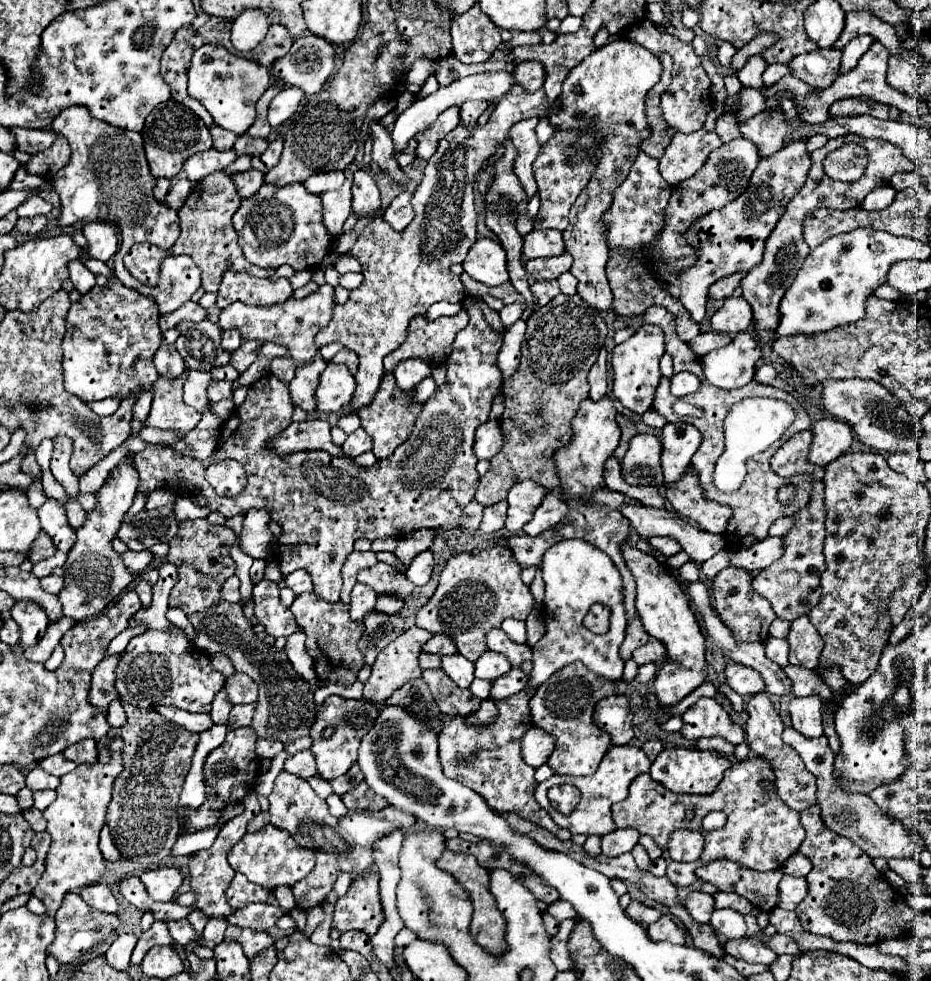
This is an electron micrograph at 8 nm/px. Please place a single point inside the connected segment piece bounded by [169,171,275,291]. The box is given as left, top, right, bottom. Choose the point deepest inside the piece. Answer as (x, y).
(207, 235)

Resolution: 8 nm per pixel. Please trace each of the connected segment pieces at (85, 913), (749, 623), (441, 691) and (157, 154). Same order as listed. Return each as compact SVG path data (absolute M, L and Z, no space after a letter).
M77 893L65 895L63 905L59 907L59 911L57 911L57 915L55 915L55 923L57 923L57 929L55 929L55 935L57 935L57 937L55 937L55 941L49 945L47 953L55 955L61 965L73 963L81 953L89 951L95 943L99 943L99 941L103 941L105 937L109 937L109 935L121 925L121 921L117 919L117 915L101 913L101 911L89 907Z
M725 567L717 573L717 579L711 581L711 607L719 619L729 627L729 631L743 643L759 641L763 643L769 637L769 625L775 619L775 613L767 599L761 599L751 587L753 575L735 567Z
M425 669L423 679L435 697L437 707L445 715L465 717L465 715L477 711L477 707L481 705L479 697L475 697L469 689L457 687L441 669Z
M177 101L161 103L161 107L155 107L155 111L147 117L147 123L141 135L145 139L145 153L151 167L151 175L155 179L161 179L161 177L173 179L191 155L213 147L213 141L211 141L211 135L207 133L205 123L189 107Z

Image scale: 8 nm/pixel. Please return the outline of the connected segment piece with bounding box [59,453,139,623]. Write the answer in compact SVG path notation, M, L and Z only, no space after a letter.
M131 453L123 457L123 461L111 471L109 479L105 485L95 493L97 505L95 509L87 511L83 527L77 529L77 543L67 555L67 561L63 565L65 573L65 587L59 593L61 605L63 605L63 615L73 617L77 623L85 621L89 617L95 617L101 613L105 607L109 607L133 581L135 573L121 563L121 555L117 555L111 547L111 541L115 539L125 513L133 505L135 493L137 493L137 471L131 461Z

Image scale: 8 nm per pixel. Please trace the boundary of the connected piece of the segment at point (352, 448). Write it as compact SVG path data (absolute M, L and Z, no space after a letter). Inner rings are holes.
M357 429L355 433L351 433L347 437L347 441L343 443L341 449L343 449L343 453L347 457L357 457L357 455L361 455L365 451L371 451L371 447L373 447L373 443L371 443L369 435L363 429Z

